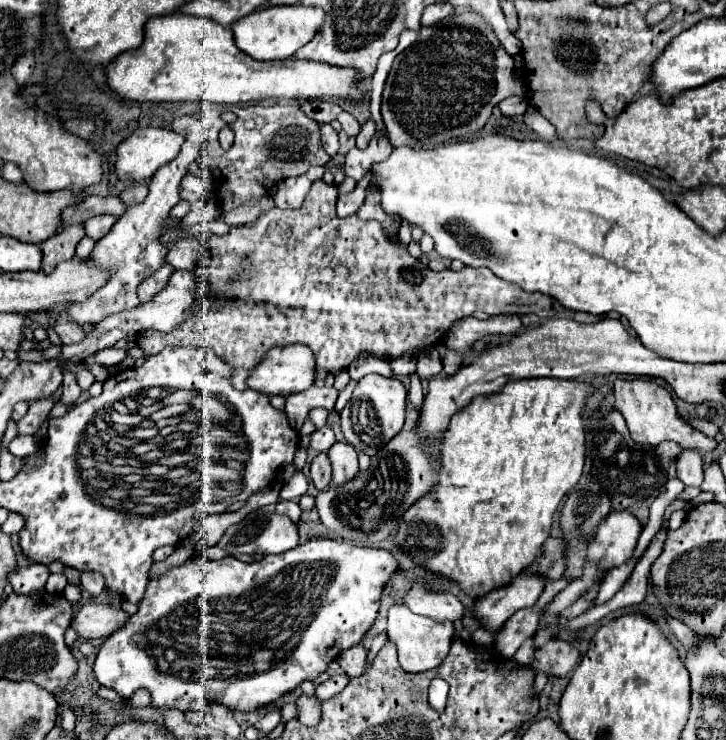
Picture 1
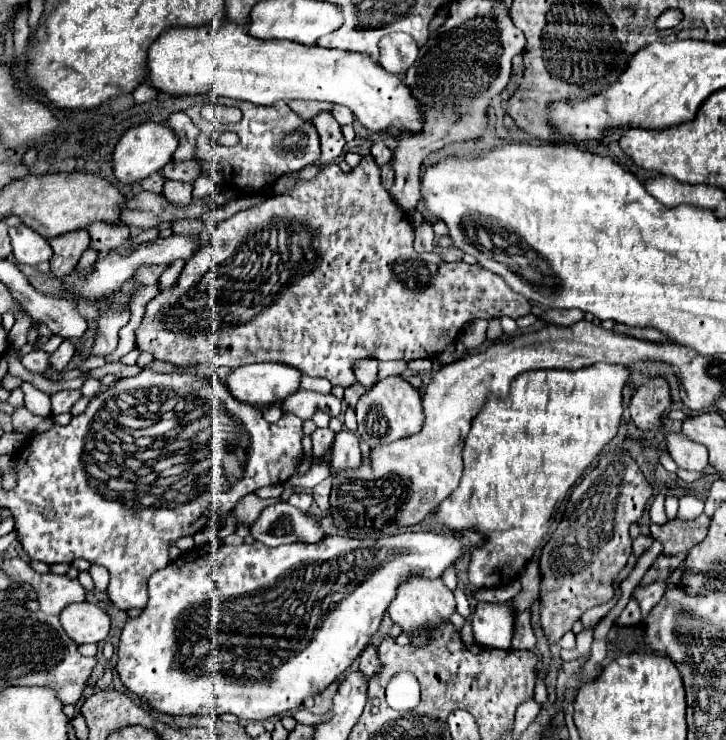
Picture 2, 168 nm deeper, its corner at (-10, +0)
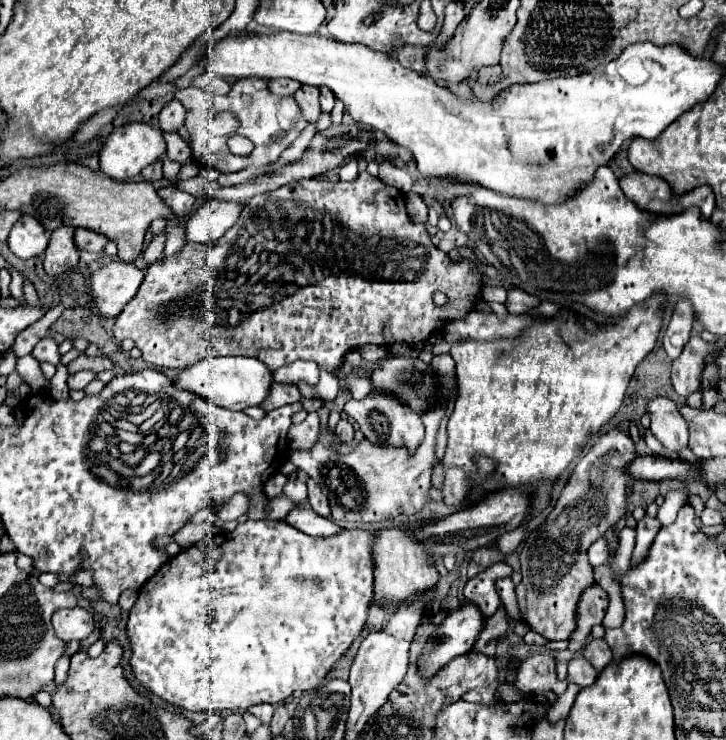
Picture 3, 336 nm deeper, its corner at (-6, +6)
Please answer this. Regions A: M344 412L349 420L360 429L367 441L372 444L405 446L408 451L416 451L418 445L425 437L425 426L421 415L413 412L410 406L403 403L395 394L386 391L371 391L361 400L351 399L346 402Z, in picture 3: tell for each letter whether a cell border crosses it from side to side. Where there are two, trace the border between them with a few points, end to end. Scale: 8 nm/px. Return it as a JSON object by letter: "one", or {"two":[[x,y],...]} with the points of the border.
{"A":"one"}

